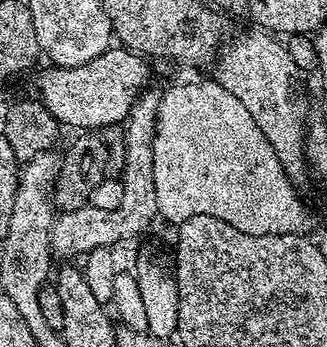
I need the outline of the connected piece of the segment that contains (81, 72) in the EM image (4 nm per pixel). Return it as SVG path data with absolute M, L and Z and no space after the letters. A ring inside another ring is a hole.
M110 47L102 55L98 55L90 63L82 63L82 67L48 67L48 70L36 81L38 100L48 108L50 115L61 126L69 125L72 131L104 131L107 125L116 125L127 122L128 113L134 107L141 93L149 88L148 81L149 62L139 53L123 47Z

